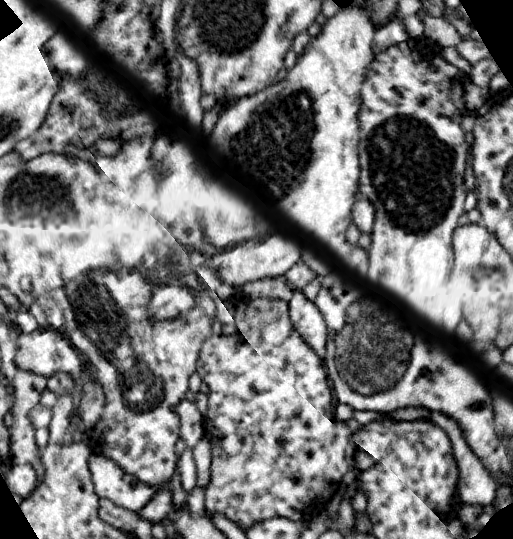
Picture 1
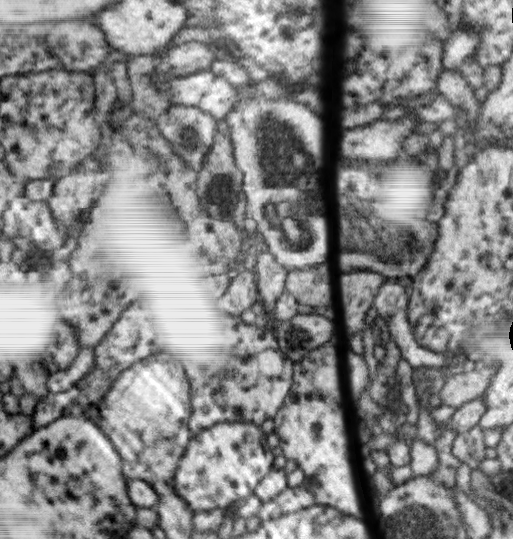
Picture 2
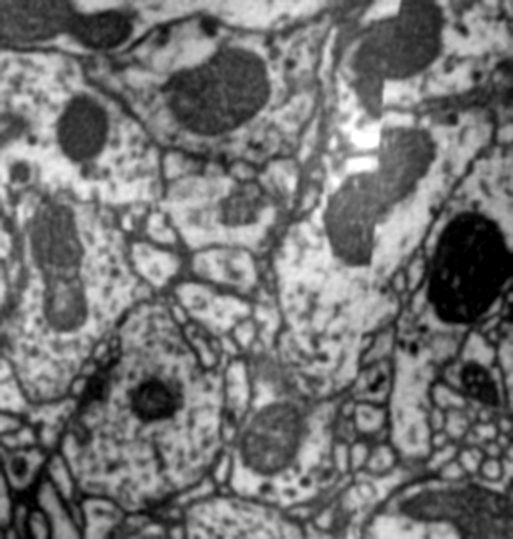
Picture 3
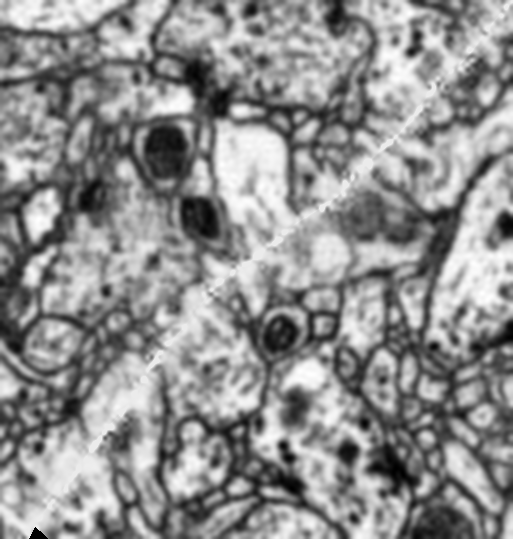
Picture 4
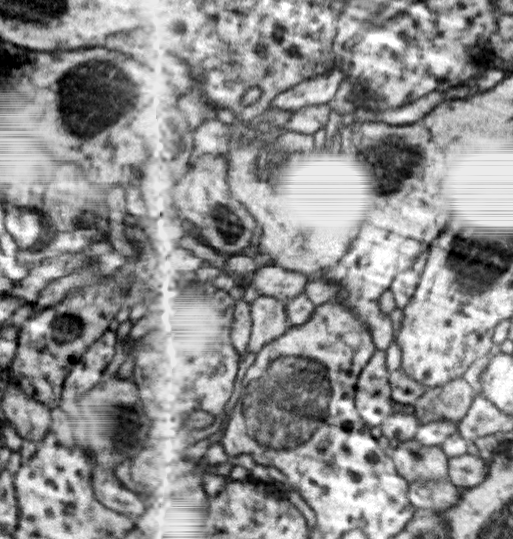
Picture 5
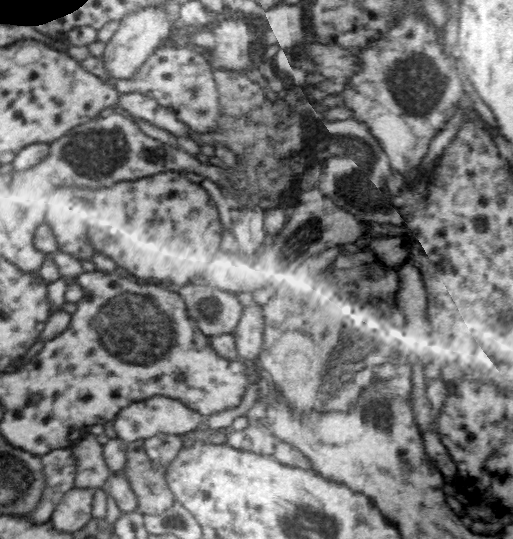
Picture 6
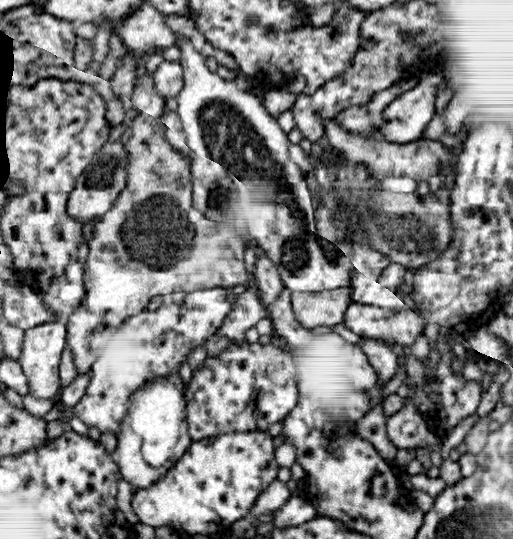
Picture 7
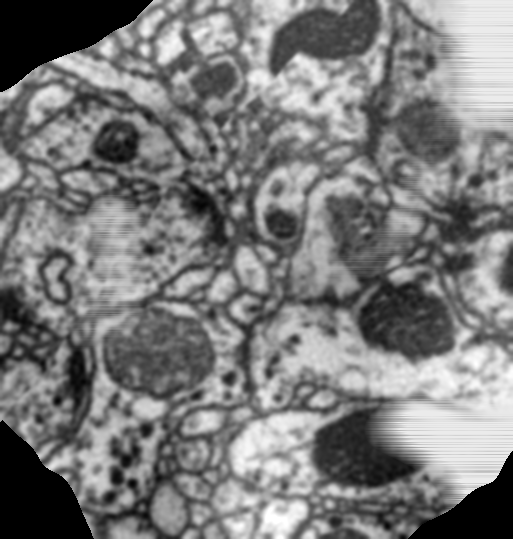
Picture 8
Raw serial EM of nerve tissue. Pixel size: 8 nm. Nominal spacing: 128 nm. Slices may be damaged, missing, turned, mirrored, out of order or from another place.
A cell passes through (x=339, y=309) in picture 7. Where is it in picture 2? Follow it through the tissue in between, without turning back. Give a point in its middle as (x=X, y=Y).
(x=380, y=236)

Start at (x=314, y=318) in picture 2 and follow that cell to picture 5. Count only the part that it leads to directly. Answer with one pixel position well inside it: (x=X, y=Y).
(x=268, y=320)

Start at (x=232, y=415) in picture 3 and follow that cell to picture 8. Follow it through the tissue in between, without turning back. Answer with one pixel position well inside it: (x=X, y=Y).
(x=193, y=278)

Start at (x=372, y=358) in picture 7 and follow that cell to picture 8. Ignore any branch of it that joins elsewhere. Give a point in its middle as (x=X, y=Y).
(x=206, y=421)

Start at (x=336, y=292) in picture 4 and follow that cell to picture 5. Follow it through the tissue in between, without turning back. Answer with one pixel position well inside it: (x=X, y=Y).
(x=273, y=282)

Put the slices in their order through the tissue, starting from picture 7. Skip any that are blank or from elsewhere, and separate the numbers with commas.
7, 2, 4, 6, 5, 8, 1, 3

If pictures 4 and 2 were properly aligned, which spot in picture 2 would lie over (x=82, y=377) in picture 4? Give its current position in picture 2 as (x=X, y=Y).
(x=100, y=369)

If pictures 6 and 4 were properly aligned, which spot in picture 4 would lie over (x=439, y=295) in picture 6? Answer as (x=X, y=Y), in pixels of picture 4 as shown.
(x=272, y=93)

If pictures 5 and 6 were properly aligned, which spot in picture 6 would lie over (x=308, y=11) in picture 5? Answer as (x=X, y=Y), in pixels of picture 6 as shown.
(x=482, y=288)

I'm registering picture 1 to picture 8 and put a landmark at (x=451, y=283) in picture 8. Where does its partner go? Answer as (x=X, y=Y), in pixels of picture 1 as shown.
(x=240, y=95)

